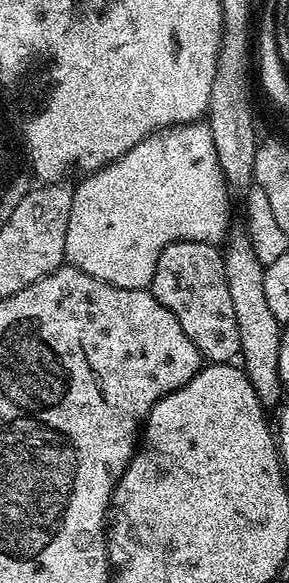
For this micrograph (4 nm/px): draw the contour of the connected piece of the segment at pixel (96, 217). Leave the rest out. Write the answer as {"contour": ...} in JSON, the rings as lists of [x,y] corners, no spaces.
{"contour":[[[208,122],[177,124],[154,132],[85,179],[74,188],[64,242],[66,264],[120,288],[150,288],[159,254],[170,243],[201,240],[217,245],[231,229],[231,189],[218,163]]]}

